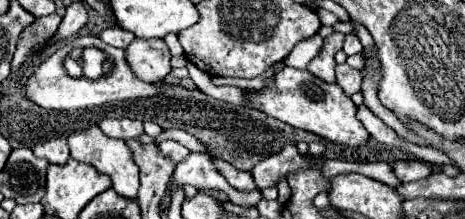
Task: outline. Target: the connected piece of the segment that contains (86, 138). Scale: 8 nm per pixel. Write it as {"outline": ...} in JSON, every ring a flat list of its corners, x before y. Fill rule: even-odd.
{"outline":[[91,126,83,132,73,132,69,136,69,146,71,146,71,156,75,160,93,164,99,172,111,176,113,180,113,190,125,198,135,200,137,190,139,190,139,168,135,168,135,160,131,160,131,150,127,148,125,140,115,140,105,136,99,126]]}

